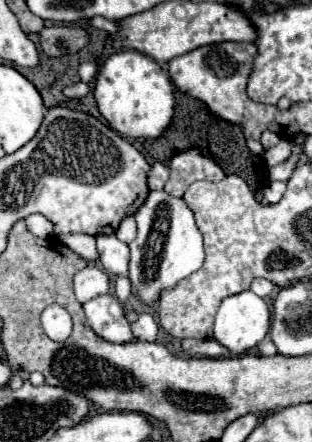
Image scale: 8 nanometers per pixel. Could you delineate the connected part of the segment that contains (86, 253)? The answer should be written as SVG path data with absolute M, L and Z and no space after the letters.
M69 234L69 236L61 236L59 238L67 248L71 248L75 254L79 254L81 258L93 262L97 260L97 246L95 246L95 238L89 234Z

